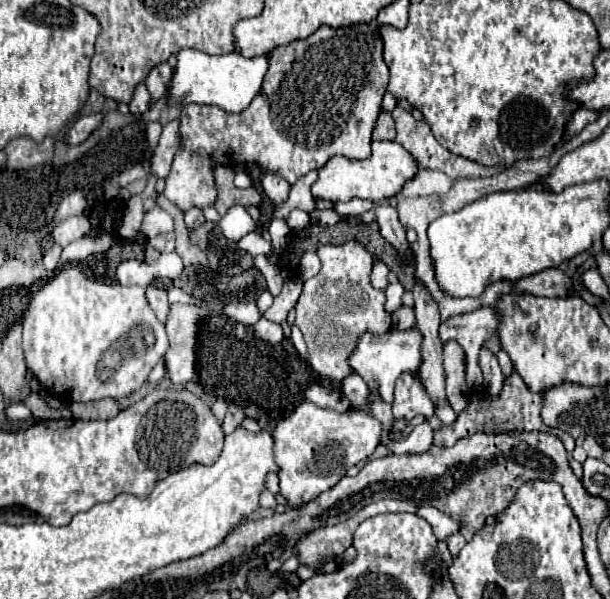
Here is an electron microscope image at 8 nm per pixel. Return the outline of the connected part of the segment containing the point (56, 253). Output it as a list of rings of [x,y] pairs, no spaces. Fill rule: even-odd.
[[[53,246],[52,249],[43,256],[43,267],[48,272],[53,272],[54,270],[56,270],[61,256],[61,252],[62,247]]]

